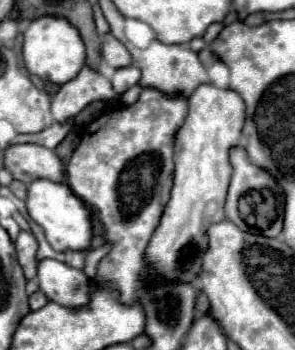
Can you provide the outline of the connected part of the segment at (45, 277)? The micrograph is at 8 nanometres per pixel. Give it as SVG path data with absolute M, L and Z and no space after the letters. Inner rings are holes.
M43 259L37 267L41 291L49 301L63 307L81 307L89 299L89 279L81 269L73 269L55 259Z

